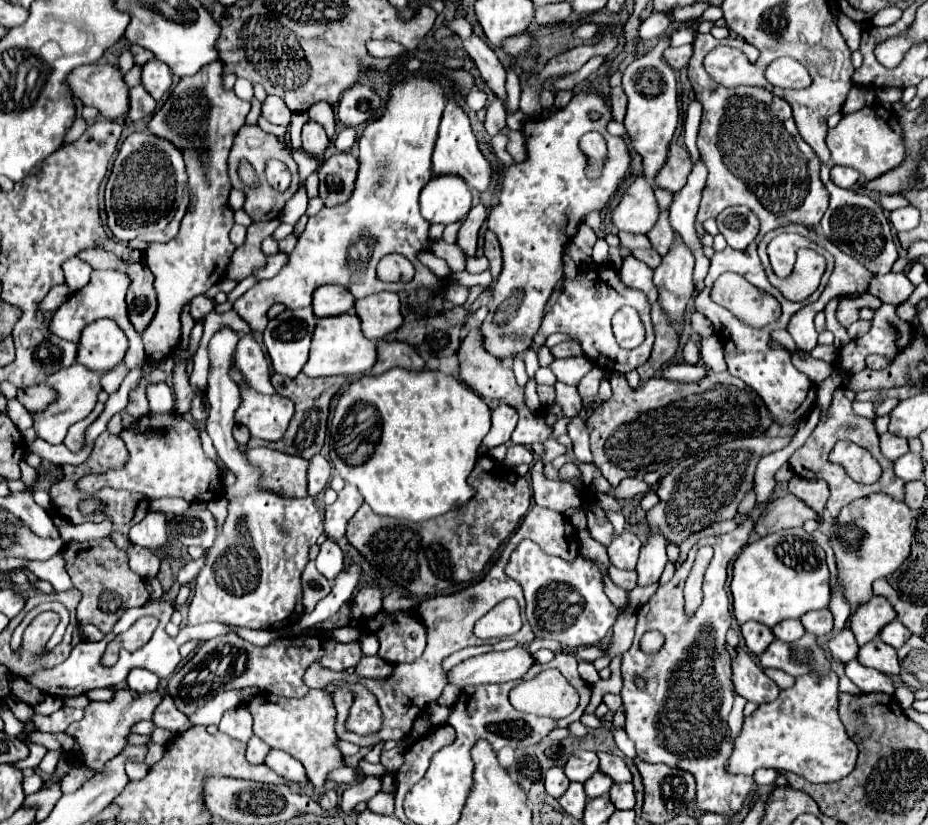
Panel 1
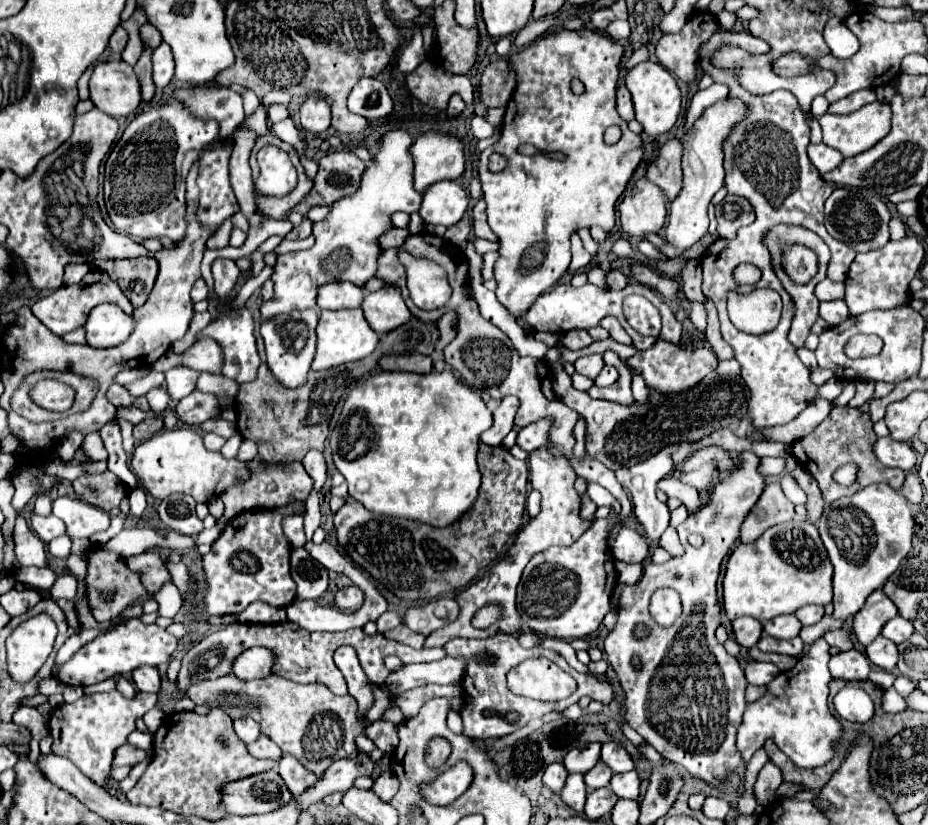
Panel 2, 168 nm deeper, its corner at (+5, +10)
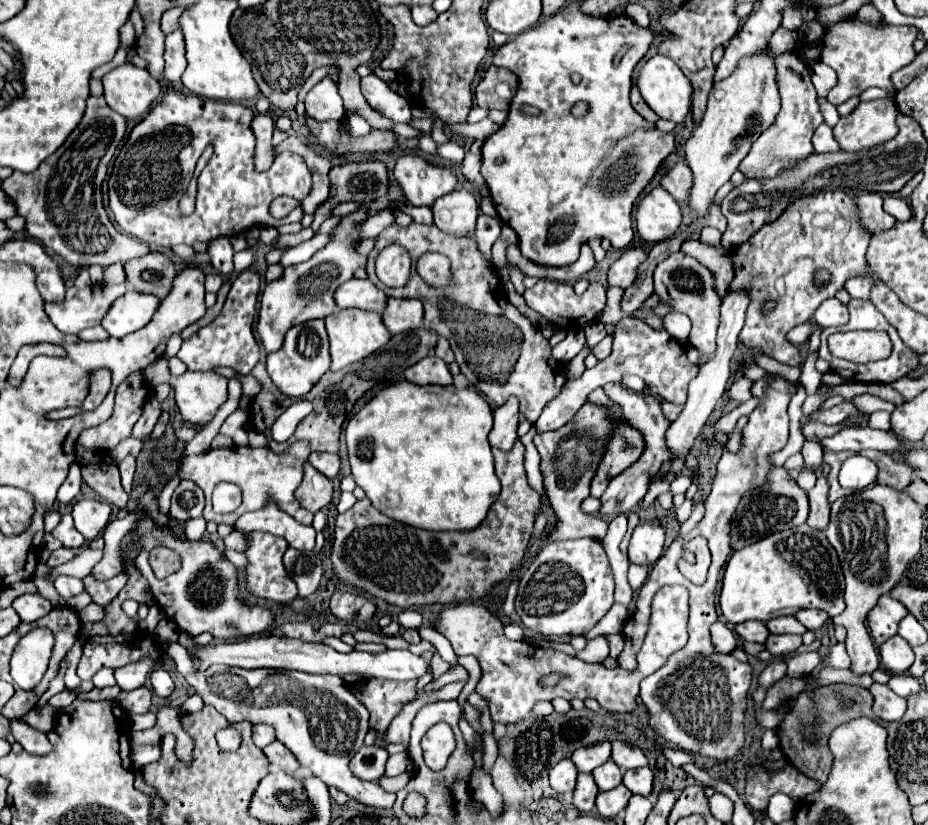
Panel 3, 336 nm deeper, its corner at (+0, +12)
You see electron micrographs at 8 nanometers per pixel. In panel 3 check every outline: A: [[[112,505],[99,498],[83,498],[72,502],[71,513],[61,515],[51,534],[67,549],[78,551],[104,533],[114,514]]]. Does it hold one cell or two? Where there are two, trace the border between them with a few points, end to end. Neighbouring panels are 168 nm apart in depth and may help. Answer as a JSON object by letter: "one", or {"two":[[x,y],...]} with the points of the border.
{"A":{"two":[[71,513],[70,516],[74,527],[89,541]]}}

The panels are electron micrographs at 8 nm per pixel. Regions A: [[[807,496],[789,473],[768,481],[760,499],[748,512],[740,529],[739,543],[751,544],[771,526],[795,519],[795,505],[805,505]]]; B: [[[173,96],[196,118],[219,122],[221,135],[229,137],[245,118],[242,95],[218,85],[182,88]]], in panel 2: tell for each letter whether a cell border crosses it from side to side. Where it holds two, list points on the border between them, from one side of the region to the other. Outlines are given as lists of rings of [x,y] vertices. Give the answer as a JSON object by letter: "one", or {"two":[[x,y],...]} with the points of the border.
{"A":{"two":[[779,480],[778,483],[781,490],[794,505]]},"B":"one"}

